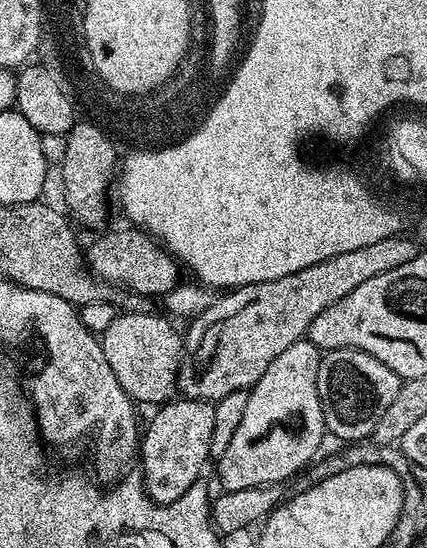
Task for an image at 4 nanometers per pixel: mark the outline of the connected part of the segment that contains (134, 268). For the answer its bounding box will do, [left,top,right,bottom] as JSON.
[85,226,180,298]

